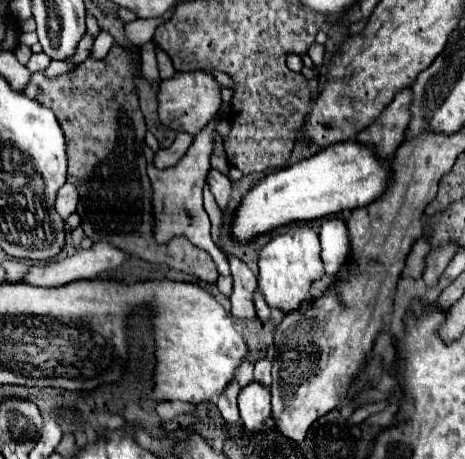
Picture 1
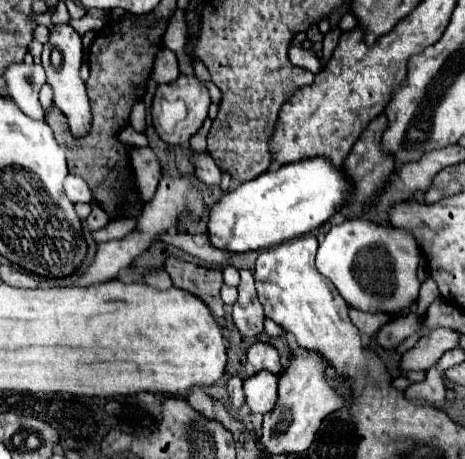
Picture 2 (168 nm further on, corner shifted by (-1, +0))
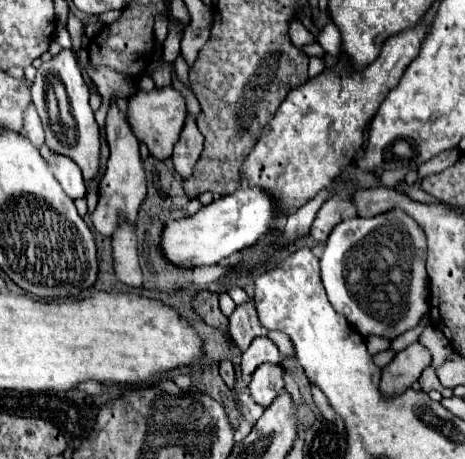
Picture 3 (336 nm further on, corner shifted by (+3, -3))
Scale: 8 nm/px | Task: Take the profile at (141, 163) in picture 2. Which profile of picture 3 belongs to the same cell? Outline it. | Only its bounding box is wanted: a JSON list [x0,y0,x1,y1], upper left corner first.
[90,100,146,236]

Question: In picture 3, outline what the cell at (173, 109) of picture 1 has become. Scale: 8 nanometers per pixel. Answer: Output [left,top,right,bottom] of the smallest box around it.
[126,86,186,160]

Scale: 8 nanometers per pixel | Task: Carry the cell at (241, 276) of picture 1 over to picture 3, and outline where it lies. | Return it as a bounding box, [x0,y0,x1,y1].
[230,302,268,352]

